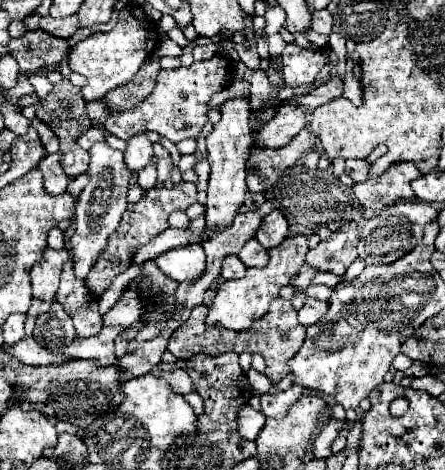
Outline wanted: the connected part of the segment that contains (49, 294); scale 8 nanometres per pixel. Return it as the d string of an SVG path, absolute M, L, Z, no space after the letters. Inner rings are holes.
M47 248L39 264L31 268L31 284L33 284L33 298L53 302L59 286L59 276L63 264L69 260L67 250L51 250Z

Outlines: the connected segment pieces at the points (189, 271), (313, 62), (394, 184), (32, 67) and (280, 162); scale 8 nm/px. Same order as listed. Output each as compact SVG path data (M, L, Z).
M191 244L169 250L161 254L155 262L159 270L175 282L197 280L205 272L205 250L201 244Z
M287 44L281 54L281 60L283 60L283 80L287 86L293 88L313 84L319 70L327 62L323 54L305 50L297 44Z
M409 162L393 164L379 180L367 180L355 184L353 194L361 204L367 204L367 208L373 210L381 210L397 202L411 202L415 198L411 182L419 176L421 172Z
M27 30L21 38L9 40L9 52L19 62L23 74L41 74L55 68L69 52L69 42L47 36L41 30Z
M301 130L293 142L283 148L263 148L253 144L247 158L247 188L249 192L265 192L271 188L285 168L293 166L301 154L315 146L315 136L309 130Z

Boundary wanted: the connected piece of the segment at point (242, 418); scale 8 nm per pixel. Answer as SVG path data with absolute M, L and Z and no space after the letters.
M245 404L245 408L241 408L239 414L239 432L245 440L255 440L257 434L263 430L265 426L265 414L253 410L249 404Z

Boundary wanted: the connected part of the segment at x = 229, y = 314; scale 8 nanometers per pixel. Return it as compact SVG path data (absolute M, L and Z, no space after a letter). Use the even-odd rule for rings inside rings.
M297 234L289 236L283 244L269 250L269 264L263 268L249 268L245 278L239 280L227 280L219 286L217 296L209 304L207 314L207 326L213 328L229 328L229 330L249 330L259 318L265 316L269 310L269 304L273 298L279 296L279 290L283 286L289 286L291 278L299 274L299 268L305 264L307 254L307 238Z

